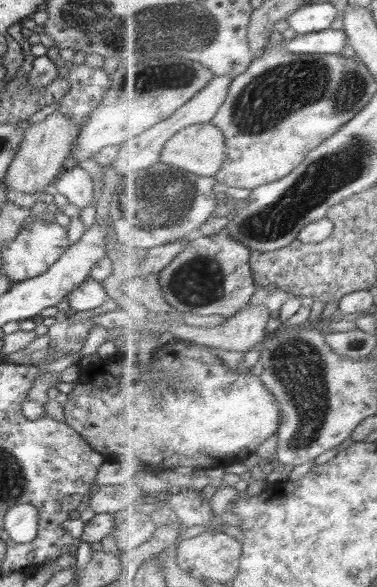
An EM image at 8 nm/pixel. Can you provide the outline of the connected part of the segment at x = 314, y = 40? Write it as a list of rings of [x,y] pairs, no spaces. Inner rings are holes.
[[[329,28],[319,33],[299,33],[293,40],[284,42],[284,48],[294,54],[341,54],[347,43],[350,43],[350,39],[345,29]]]

